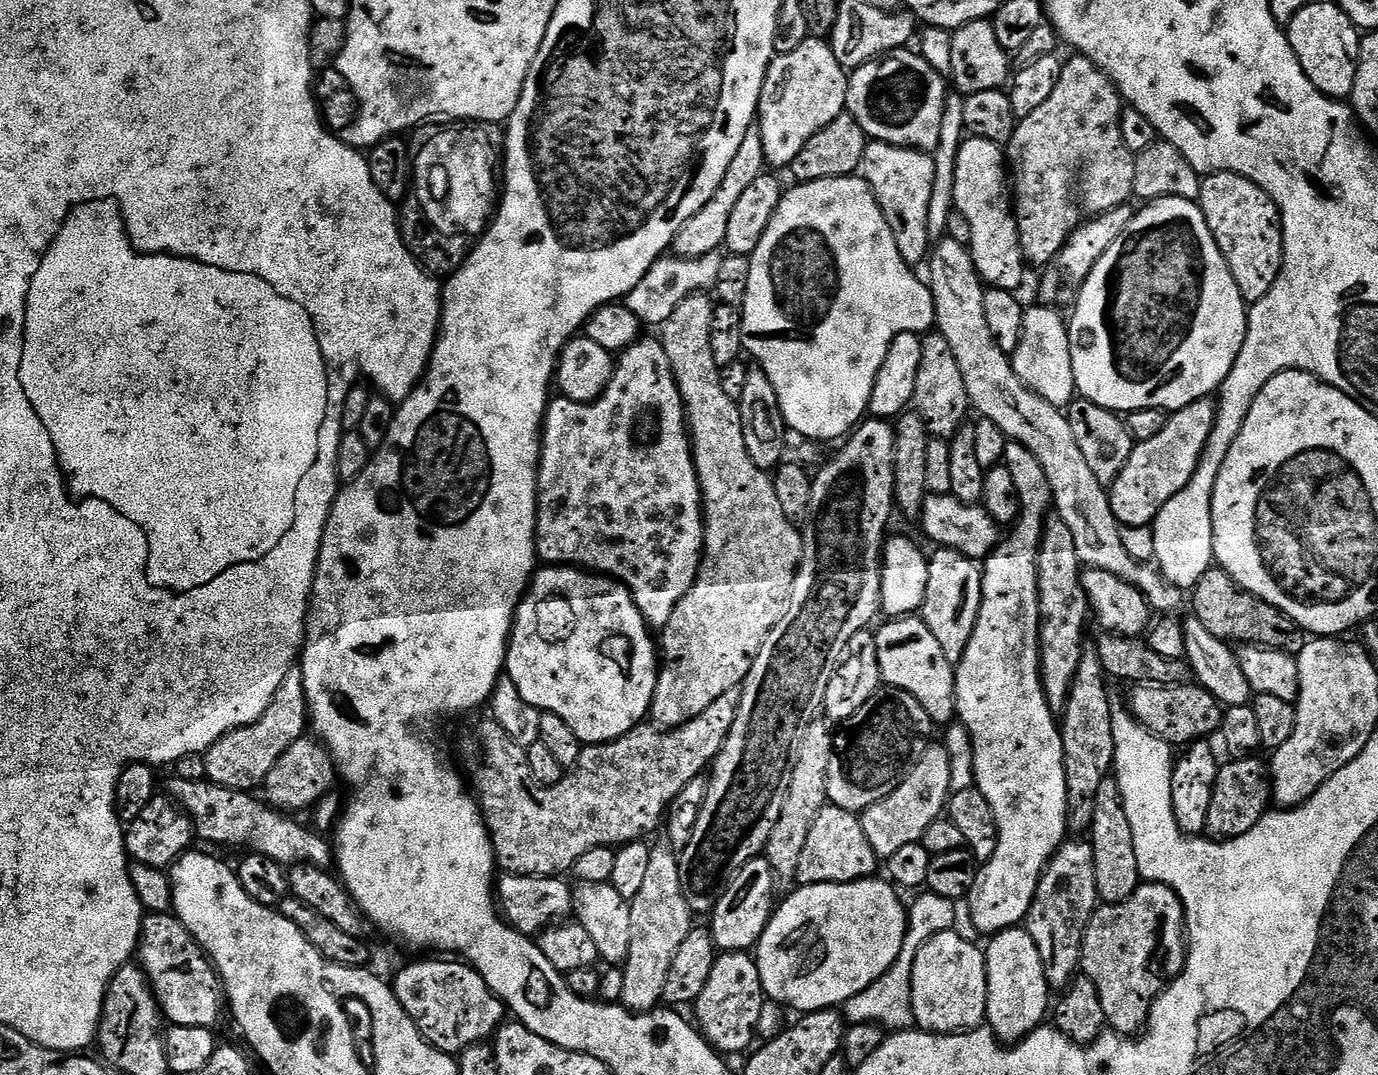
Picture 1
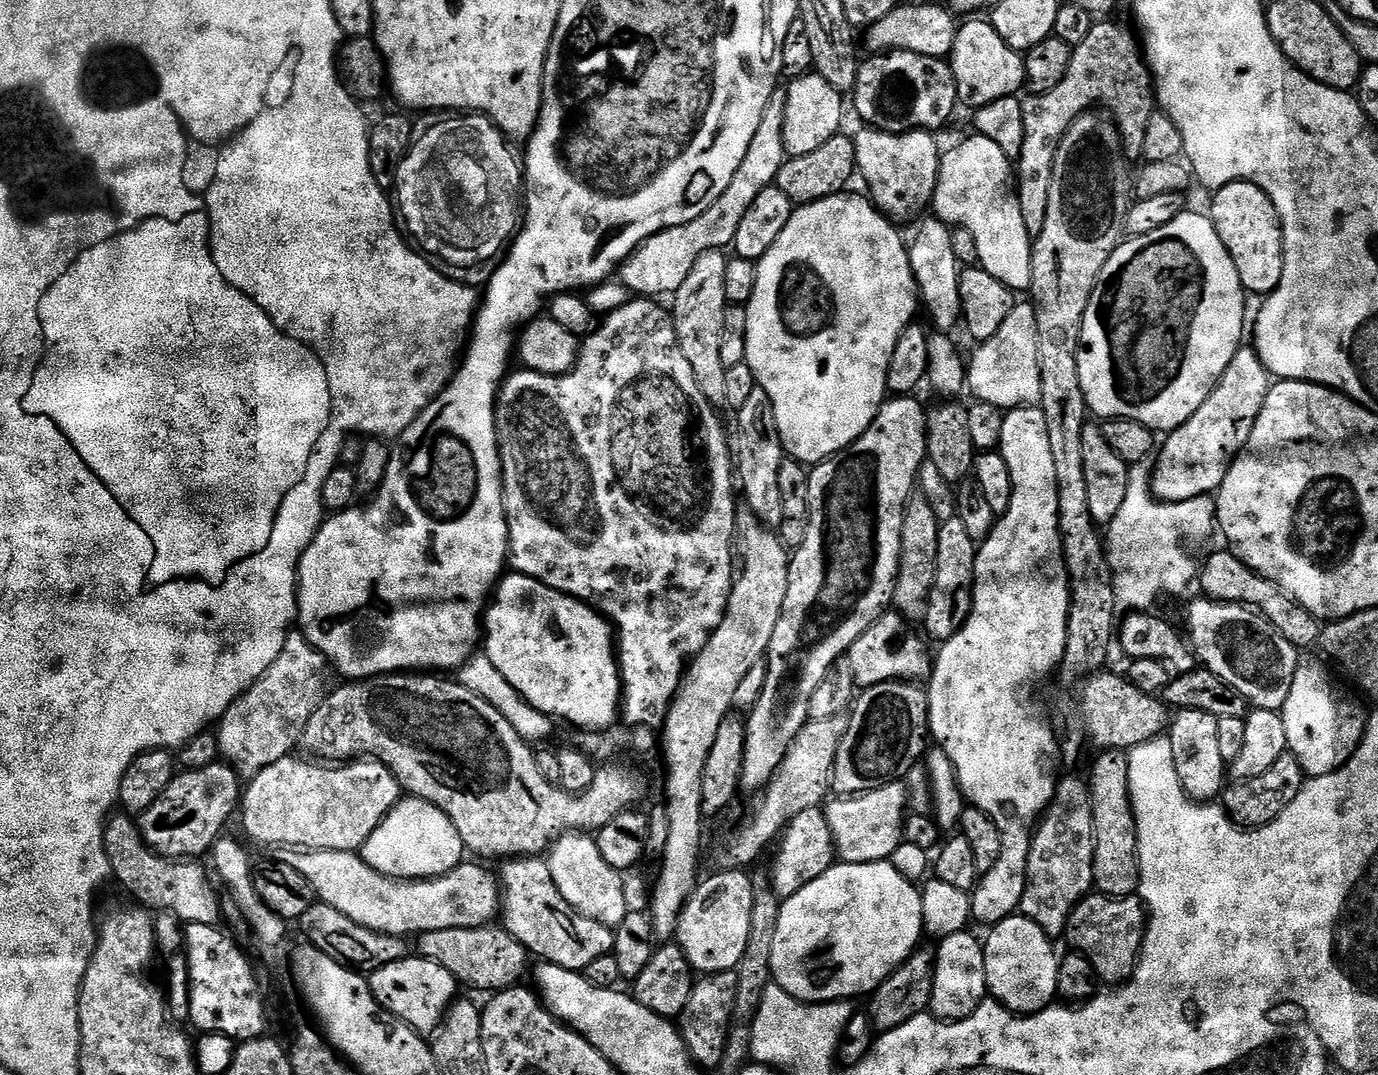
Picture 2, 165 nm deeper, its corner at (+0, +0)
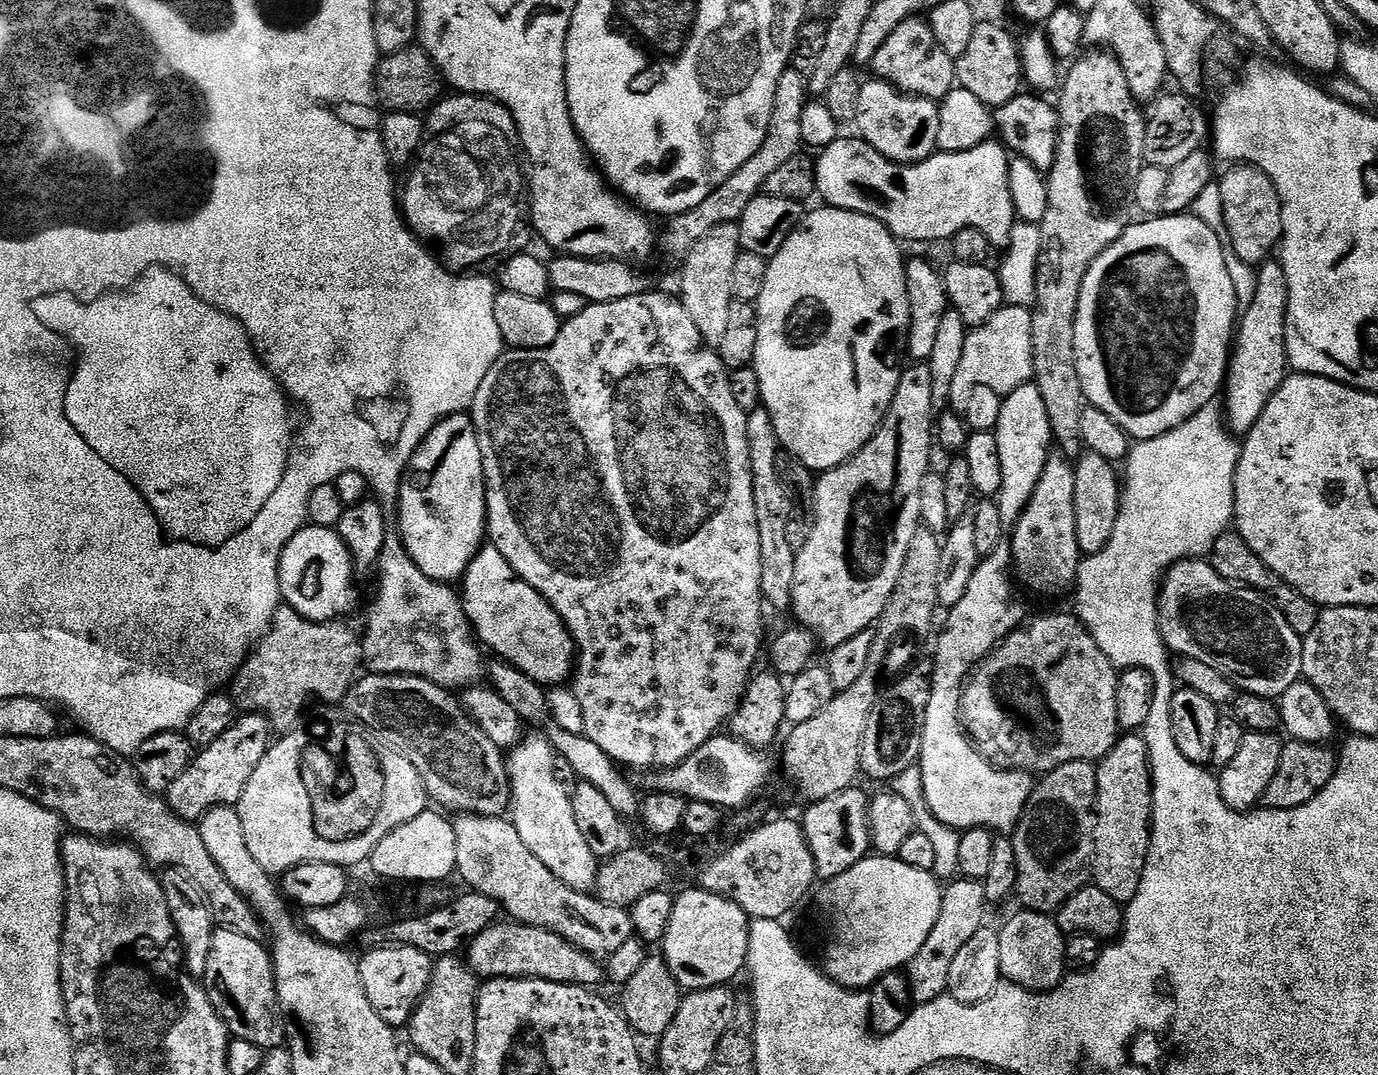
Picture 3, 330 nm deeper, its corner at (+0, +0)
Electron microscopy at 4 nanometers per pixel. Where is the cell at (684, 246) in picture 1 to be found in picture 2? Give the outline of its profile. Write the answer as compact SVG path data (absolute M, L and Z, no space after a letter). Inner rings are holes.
M780 86L770 94L770 102L766 102L766 110L762 110L762 122L758 122L758 131L750 142L750 150L746 150L746 158L742 166L738 166L738 174L734 174L730 186L722 190L714 206L682 226L674 226L654 234L628 255L628 259L618 269L618 280L627 286L629 293L640 298L664 298L660 296L667 292L668 295L675 294L682 282L690 278L690 270L694 270L694 262L698 262L698 258L702 258L707 252L727 249L732 244L746 210L750 210L754 198L758 198L762 190L775 185L778 170L782 170L788 156L784 145L787 97L787 91Z

